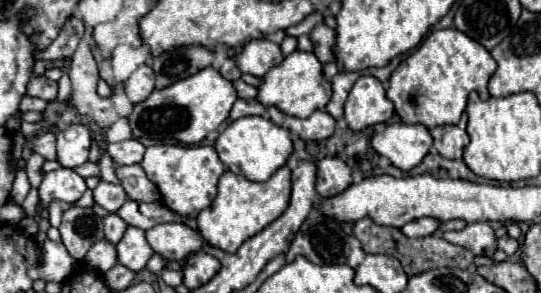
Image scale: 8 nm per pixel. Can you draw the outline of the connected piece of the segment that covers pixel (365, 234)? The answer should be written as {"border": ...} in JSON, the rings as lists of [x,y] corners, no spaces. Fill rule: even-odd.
{"border":[[[360,219],[360,221],[356,221],[356,223],[354,223],[354,237],[362,243],[362,247],[364,247],[366,253],[382,253],[382,255],[396,257],[396,259],[402,263],[402,267],[404,267],[404,271],[406,271],[408,277],[418,275],[418,273],[428,271],[428,269],[436,269],[436,267],[468,269],[468,267],[472,265],[472,259],[474,259],[474,255],[472,255],[468,249],[448,243],[444,237],[430,235],[430,237],[410,239],[410,237],[406,237],[400,229],[380,227],[380,225],[376,225],[372,219]]]}

